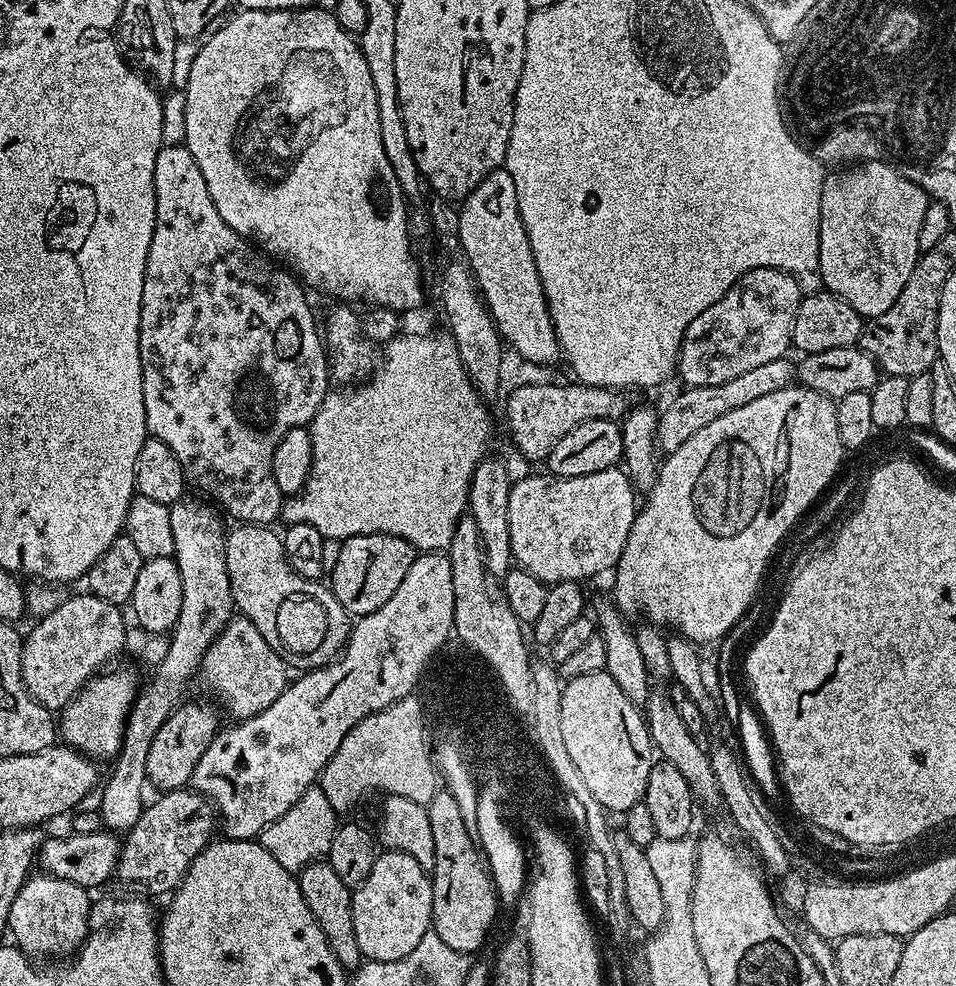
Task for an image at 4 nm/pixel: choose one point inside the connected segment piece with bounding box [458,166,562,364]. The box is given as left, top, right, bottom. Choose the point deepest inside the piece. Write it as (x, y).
(493, 242)

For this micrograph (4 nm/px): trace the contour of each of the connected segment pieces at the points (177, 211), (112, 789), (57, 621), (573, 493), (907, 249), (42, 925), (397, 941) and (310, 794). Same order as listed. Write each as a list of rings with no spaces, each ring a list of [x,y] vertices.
[[[179,144],[161,147],[154,162],[154,190],[156,221],[154,238],[150,238],[150,254],[146,258],[140,311],[142,402],[146,410],[146,426],[151,435],[157,436],[162,442],[166,442],[166,446],[170,446],[170,450],[174,450],[178,462],[182,462],[185,481],[191,487],[193,484],[197,493],[211,498],[224,512],[228,511],[236,522],[275,525],[275,520],[279,521],[282,516],[282,493],[278,490],[278,482],[274,482],[274,450],[290,429],[311,425],[318,406],[330,391],[328,353],[318,320],[316,324],[315,318],[312,317],[312,308],[304,297],[305,289],[301,281],[291,271],[285,270],[279,263],[273,262],[265,253],[253,247],[239,232],[226,226],[226,222],[218,214],[218,206],[214,206],[214,198],[210,198],[210,190],[206,190],[206,178],[202,178],[202,170],[198,170],[198,162],[194,162],[194,154],[190,154],[188,148]]]
[[[194,494],[184,495],[178,502],[169,505],[169,508],[175,548],[173,559],[182,574],[182,611],[170,634],[168,654],[155,667],[150,684],[137,695],[132,705],[124,729],[123,746],[117,753],[113,761],[114,768],[99,793],[101,825],[107,831],[117,834],[127,833],[143,812],[148,772],[146,758],[154,736],[167,722],[170,714],[179,707],[186,682],[192,673],[199,671],[209,646],[220,636],[221,630],[234,615],[229,572],[226,570],[227,531],[218,516],[219,511],[209,501]]]
[[[76,594],[69,595],[68,600],[66,602],[62,602],[62,606],[58,606],[58,610],[54,610],[54,614],[46,614],[45,616],[39,617],[39,619],[33,623],[36,625],[29,630],[28,636],[26,632],[26,635],[23,637],[24,649],[20,655],[20,661],[22,662],[22,683],[24,683],[24,688],[27,690],[27,692],[29,692],[29,694],[31,694],[41,706],[47,708],[48,711],[53,714],[59,713],[61,710],[63,710],[64,707],[67,706],[67,704],[70,703],[71,700],[73,700],[73,698],[84,689],[84,685],[87,684],[93,676],[97,675],[97,673],[99,673],[105,666],[111,665],[108,663],[110,663],[120,651],[125,651],[126,648],[126,623],[124,624],[124,616],[122,613],[120,613],[123,611],[121,611],[117,605],[106,602],[102,598],[98,598],[97,596],[91,594],[83,595],[84,596],[76,596]]]
[[[617,466],[578,478],[543,475],[529,474],[515,481],[510,490],[510,550],[515,567],[534,574],[534,578],[549,586],[567,580],[585,582],[599,572],[611,573],[622,558],[626,538],[630,538],[630,526],[634,526],[638,511],[638,493],[628,473]]]
[[[880,158],[853,163],[851,166],[841,167],[839,170],[832,170],[824,177],[822,186],[822,206],[820,207],[820,278],[823,287],[833,292],[838,298],[850,302],[859,316],[869,317],[882,314],[882,310],[890,310],[894,298],[902,294],[902,286],[906,286],[906,278],[910,278],[910,270],[914,270],[916,260],[920,257],[921,251],[918,246],[918,230],[922,230],[922,217],[926,214],[926,206],[930,197],[920,185],[900,173],[899,168],[891,163],[883,162]]]
[[[47,874],[33,875],[18,890],[14,906],[10,906],[8,932],[13,936],[15,947],[29,958],[71,958],[79,952],[88,937],[88,915],[93,901],[88,900],[89,889],[78,886],[66,878]]]
[[[384,850],[374,862],[374,870],[361,884],[355,885],[352,894],[354,934],[358,937],[358,950],[365,961],[378,963],[394,962],[410,954],[422,936],[432,927],[432,877],[410,854],[395,850]]]
[[[313,786],[306,790],[306,794],[302,794],[302,798],[298,798],[298,802],[294,802],[294,806],[290,806],[290,810],[286,810],[286,814],[282,814],[282,818],[264,827],[258,842],[270,850],[274,858],[278,858],[287,872],[296,874],[310,862],[327,857],[337,827],[338,813],[331,808],[329,799],[320,787]]]

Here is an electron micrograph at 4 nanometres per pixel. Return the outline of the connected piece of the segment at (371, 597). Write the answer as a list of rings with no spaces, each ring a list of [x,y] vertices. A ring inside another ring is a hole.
[[[362,534],[344,541],[338,553],[338,562],[330,574],[330,587],[336,601],[348,612],[349,617],[359,618],[378,610],[390,594],[398,590],[402,578],[416,561],[418,552],[410,542],[390,534]]]

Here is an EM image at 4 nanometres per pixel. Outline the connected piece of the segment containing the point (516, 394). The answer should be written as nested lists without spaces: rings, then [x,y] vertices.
[[[520,384],[508,396],[508,428],[517,444],[519,455],[529,462],[547,461],[556,441],[561,440],[574,426],[591,420],[623,421],[630,411],[630,403],[623,391],[599,388],[589,384]]]

